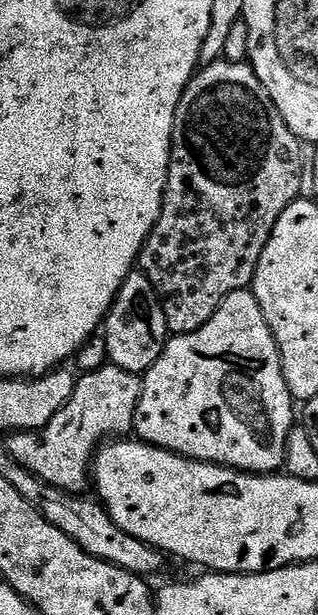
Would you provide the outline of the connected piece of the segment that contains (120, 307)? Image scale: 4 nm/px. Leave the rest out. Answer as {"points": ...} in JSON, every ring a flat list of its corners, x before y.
{"points":[[141,270,129,273,107,319,103,321,101,335,105,338,107,359,121,370,129,370,134,376,142,377,153,362,161,358,169,339,165,310,153,290,153,282]]}

